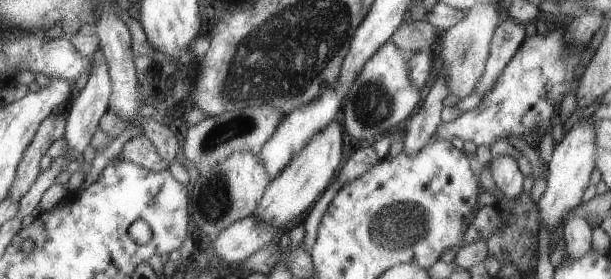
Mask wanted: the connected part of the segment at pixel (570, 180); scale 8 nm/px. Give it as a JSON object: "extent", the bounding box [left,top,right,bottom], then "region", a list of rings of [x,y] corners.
{"extent":[536,116,595,239],"region":[[[590,116],[587,119],[576,121],[570,130],[565,132],[562,140],[554,146],[551,160],[546,165],[546,186],[536,206],[539,221],[542,220],[548,226],[549,239],[566,213],[580,203],[580,197],[589,185],[588,178],[594,168],[595,128]]]}

